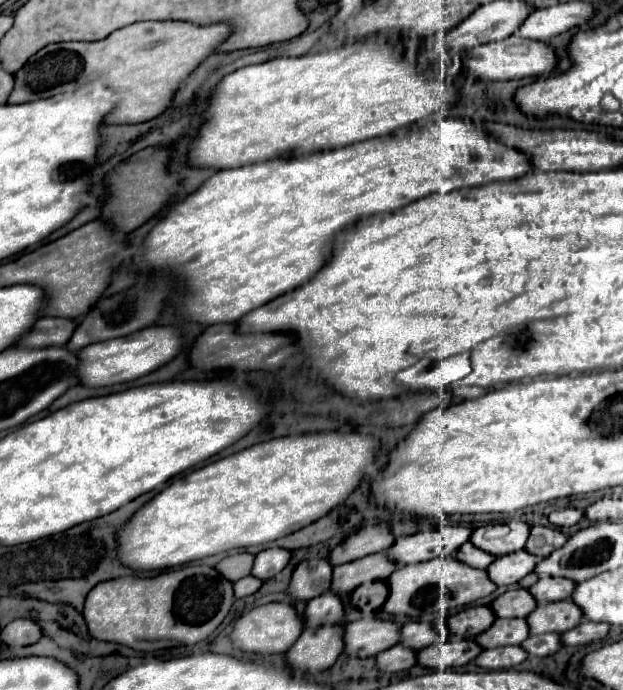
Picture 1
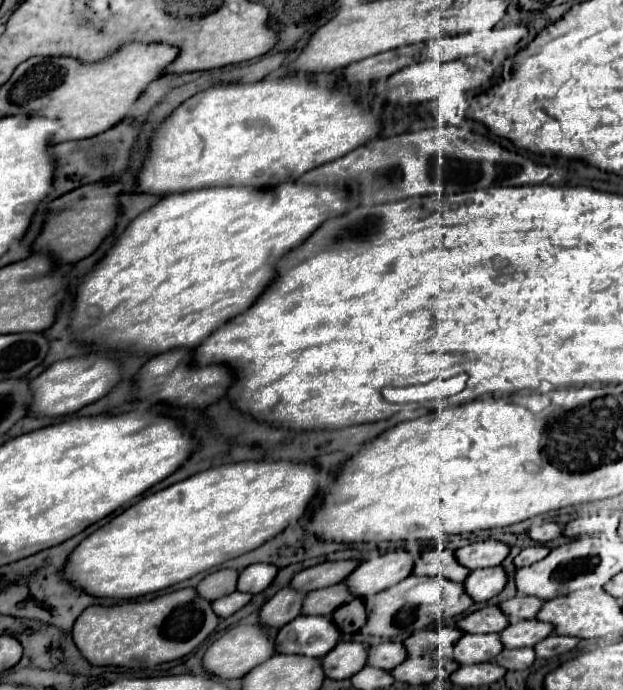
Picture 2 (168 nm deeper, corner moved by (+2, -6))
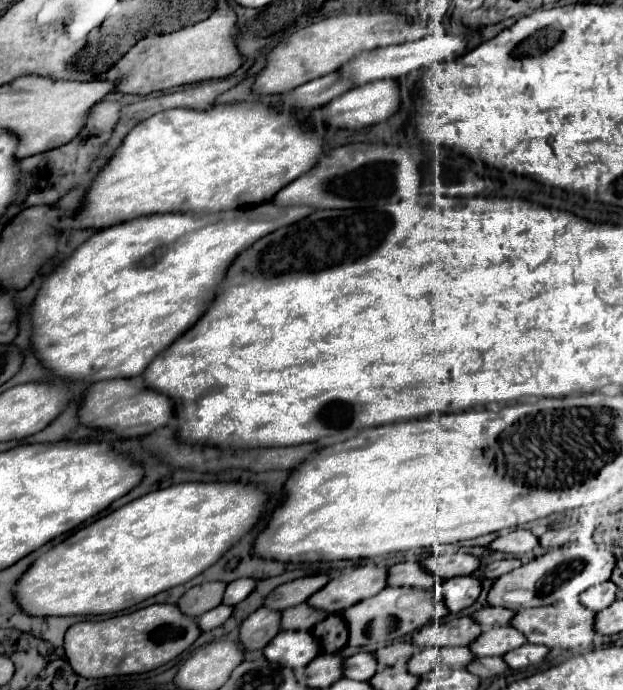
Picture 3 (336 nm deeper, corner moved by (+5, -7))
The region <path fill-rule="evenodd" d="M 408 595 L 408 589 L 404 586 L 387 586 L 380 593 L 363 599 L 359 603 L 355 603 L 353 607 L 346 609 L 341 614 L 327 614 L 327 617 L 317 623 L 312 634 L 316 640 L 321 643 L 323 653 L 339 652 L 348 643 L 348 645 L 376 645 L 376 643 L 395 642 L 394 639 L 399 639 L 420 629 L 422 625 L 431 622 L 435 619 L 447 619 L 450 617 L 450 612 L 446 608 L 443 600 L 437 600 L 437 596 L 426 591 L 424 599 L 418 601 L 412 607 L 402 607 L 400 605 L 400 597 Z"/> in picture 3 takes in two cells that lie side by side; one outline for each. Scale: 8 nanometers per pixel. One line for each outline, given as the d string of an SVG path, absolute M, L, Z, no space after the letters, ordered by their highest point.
M387 586L380 593L368 599L363 599L342 612L342 618L346 620L349 627L348 645L362 647L362 645L386 643L386 641L392 643L395 642L394 639L400 640L400 637L420 629L422 625L426 625L432 620L444 620L450 617L450 612L443 600L437 600L437 596L432 595L430 590L426 591L422 601L418 601L412 607L402 607L400 605L402 595L408 595L408 589L404 589L404 586Z
M327 614L323 621L317 623L312 634L321 643L323 653L338 653L348 643L349 627L342 614Z

